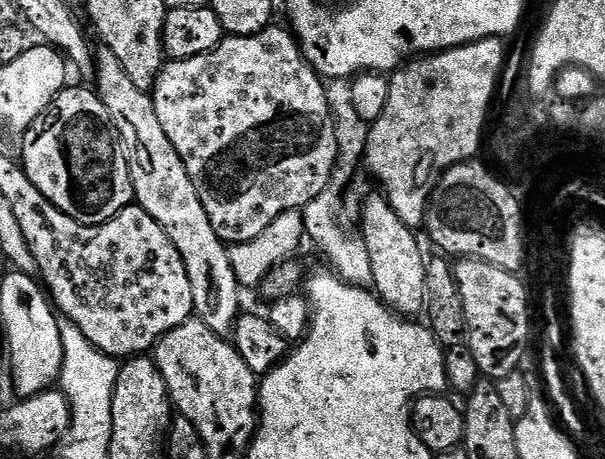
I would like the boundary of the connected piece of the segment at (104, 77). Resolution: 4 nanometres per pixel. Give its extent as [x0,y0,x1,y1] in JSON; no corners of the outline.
[94,47,242,334]

